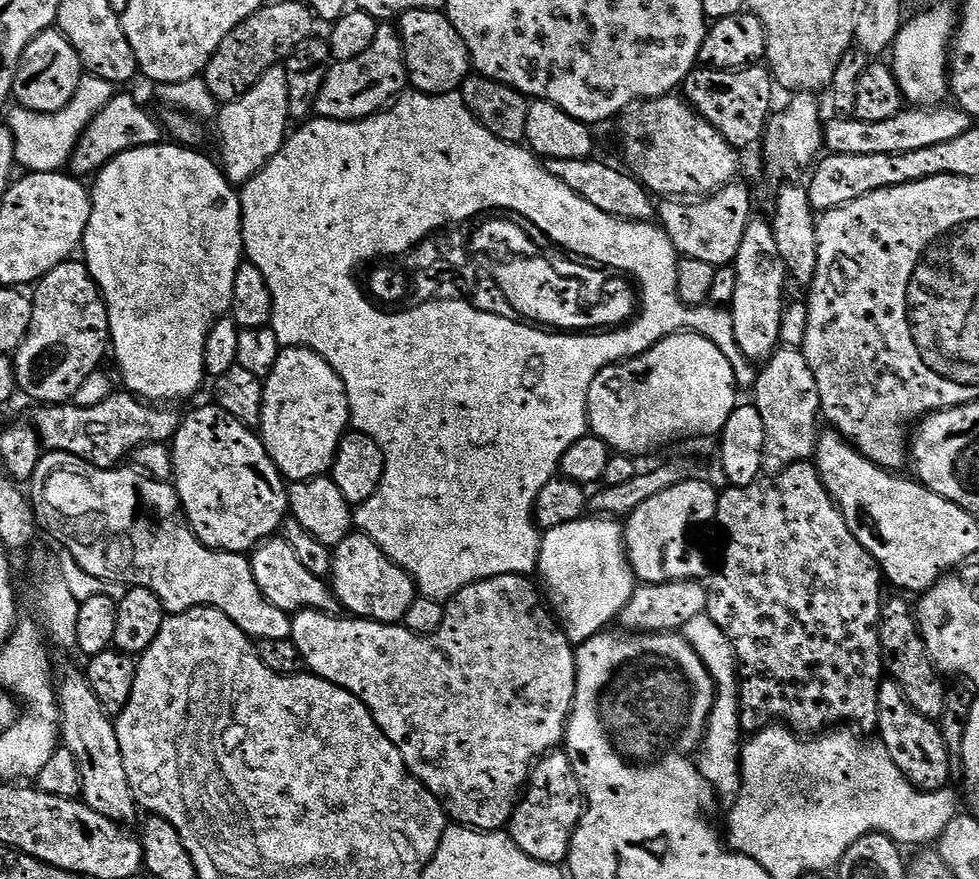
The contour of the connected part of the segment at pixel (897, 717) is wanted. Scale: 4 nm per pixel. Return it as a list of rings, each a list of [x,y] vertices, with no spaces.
[[[891,678],[880,681],[878,690],[878,740],[886,746],[890,758],[894,758],[894,766],[902,770],[902,774],[914,787],[922,792],[937,792],[940,788],[949,787],[948,775],[952,772],[950,753],[940,725],[930,718],[922,718],[910,702],[906,702],[906,694]]]

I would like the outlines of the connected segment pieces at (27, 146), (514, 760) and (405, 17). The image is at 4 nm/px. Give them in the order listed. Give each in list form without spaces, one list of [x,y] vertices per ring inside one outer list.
[[[84,74],[80,77],[80,85],[74,98],[62,110],[35,112],[19,106],[13,107],[6,126],[12,131],[17,164],[28,168],[29,172],[61,171],[71,161],[72,151],[79,144],[92,119],[111,102],[113,95],[114,86],[106,82],[106,78]]]
[[[495,576],[489,580],[480,580],[476,584],[468,584],[457,596],[447,601],[442,626],[433,636],[415,636],[410,629],[400,624],[379,624],[376,620],[345,618],[340,614],[315,612],[309,608],[292,616],[291,642],[298,654],[302,654],[304,668],[311,675],[336,684],[354,694],[354,698],[361,700],[371,710],[372,717],[378,722],[386,738],[394,742],[413,776],[419,778],[444,805],[445,813],[451,819],[453,816],[457,825],[475,828],[477,832],[501,831],[511,820],[516,802],[527,785],[536,761],[563,745],[564,731],[568,728],[568,715],[572,713],[576,693],[576,648],[572,641],[566,638],[555,616],[542,599],[541,589],[535,583],[532,585],[532,582],[526,576]]]
[[[410,10],[398,18],[400,41],[404,47],[404,65],[408,71],[408,84],[417,92],[441,96],[455,92],[470,74],[472,59],[468,57],[462,34],[454,30],[443,11]]]

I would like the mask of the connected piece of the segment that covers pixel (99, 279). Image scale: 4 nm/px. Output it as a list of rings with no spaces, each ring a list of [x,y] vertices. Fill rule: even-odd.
[[[165,142],[162,144],[155,144],[154,146],[146,146],[145,148],[135,148],[134,150],[126,150],[122,154],[118,154],[107,164],[105,168],[101,168],[98,175],[95,177],[96,185],[91,185],[90,191],[92,193],[92,209],[90,210],[90,222],[84,231],[84,239],[82,241],[82,255],[83,263],[88,266],[88,273],[92,275],[100,293],[104,296],[104,305],[108,311],[108,334],[110,337],[110,352],[111,355],[116,355],[116,364],[120,367],[120,376],[124,379],[123,387],[131,392],[133,396],[145,402],[172,402],[168,400],[184,400],[187,396],[192,396],[206,381],[206,373],[204,370],[204,351],[206,350],[206,338],[208,332],[212,329],[212,325],[217,320],[221,319],[231,309],[232,299],[234,298],[234,278],[236,271],[239,270],[242,261],[245,259],[244,255],[244,239],[242,238],[242,210],[240,209],[240,193],[229,182],[228,177],[224,175],[224,169],[215,159],[211,160],[208,156],[203,156],[203,151],[195,148],[186,148],[175,142]]]

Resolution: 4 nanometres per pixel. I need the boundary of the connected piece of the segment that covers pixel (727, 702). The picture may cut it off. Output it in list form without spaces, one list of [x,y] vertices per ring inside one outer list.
[[[707,614],[693,618],[686,622],[682,629],[686,642],[702,658],[706,670],[711,674],[712,681],[716,684],[717,693],[722,697],[722,702],[712,707],[708,719],[708,729],[704,732],[704,743],[698,753],[698,767],[700,777],[705,785],[717,788],[722,795],[728,798],[735,797],[740,787],[740,750],[742,747],[742,729],[740,727],[740,682],[738,679],[738,665],[736,651],[726,638],[722,626],[714,622]]]

